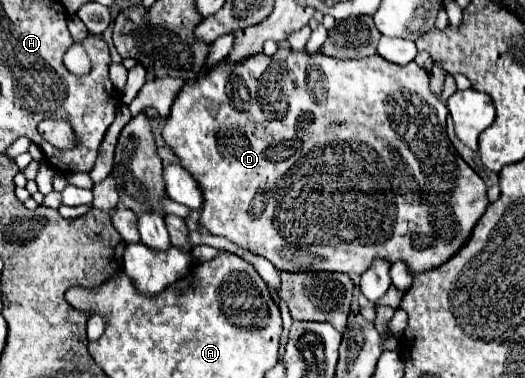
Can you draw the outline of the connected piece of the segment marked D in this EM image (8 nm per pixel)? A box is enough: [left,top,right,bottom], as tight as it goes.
[162,48,490,274]

